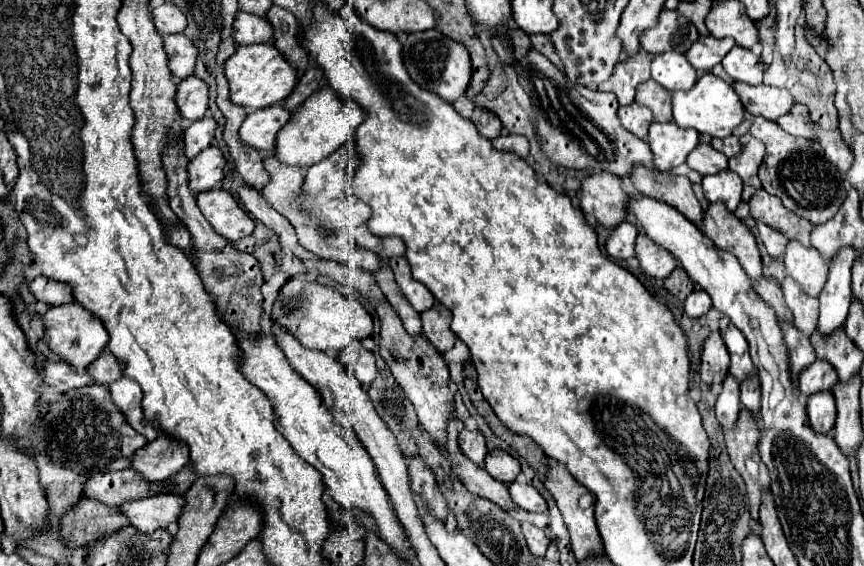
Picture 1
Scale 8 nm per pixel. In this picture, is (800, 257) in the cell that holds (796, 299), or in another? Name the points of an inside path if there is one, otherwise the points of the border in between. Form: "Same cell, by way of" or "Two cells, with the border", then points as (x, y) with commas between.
Two cells, with the border (786, 276), (792, 277), (800, 285), (800, 288), (803, 289), (805, 293), (807, 293), (808, 296), (818, 297)

